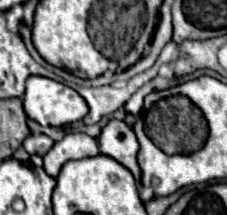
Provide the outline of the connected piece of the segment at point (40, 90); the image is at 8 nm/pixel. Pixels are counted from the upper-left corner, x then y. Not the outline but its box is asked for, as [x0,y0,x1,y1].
[24,77,88,127]

